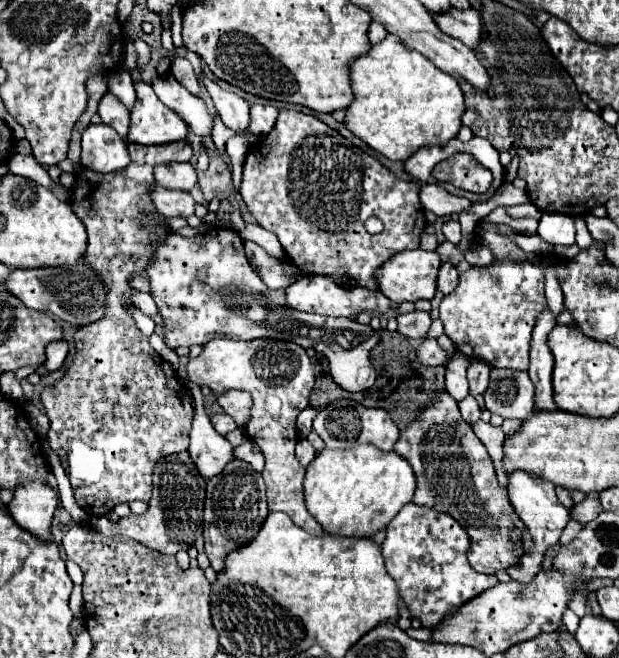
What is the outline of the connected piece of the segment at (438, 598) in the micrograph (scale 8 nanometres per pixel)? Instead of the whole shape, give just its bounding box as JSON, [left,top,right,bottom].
[383,502,499,628]

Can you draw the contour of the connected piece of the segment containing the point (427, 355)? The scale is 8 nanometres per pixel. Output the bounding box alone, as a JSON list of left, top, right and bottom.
[417,338,447,366]

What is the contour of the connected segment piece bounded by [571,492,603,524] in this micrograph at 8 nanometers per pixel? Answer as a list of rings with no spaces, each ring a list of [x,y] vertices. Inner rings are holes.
[[[593,492],[593,494],[587,494],[587,498],[581,502],[581,504],[575,504],[573,510],[571,510],[571,518],[579,520],[581,524],[589,522],[589,520],[595,520],[599,516],[599,512],[603,512],[601,508],[601,502],[599,502],[599,496]]]

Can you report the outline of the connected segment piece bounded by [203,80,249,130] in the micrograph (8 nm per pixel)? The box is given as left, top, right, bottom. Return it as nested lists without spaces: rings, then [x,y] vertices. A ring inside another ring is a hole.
[[[203,80],[203,84],[205,84],[207,92],[211,94],[223,124],[233,130],[245,130],[249,126],[249,104],[235,92],[223,90],[213,80]]]

